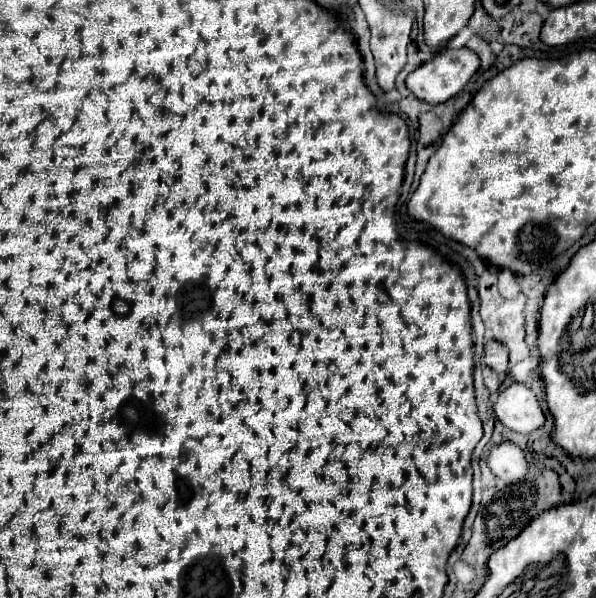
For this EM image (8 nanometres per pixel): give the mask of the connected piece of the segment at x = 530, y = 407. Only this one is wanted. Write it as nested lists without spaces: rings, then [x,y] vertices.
[[[518,382],[498,392],[494,400],[494,412],[496,412],[496,418],[504,426],[508,426],[514,432],[524,432],[524,434],[534,432],[546,422],[544,412],[532,388]]]

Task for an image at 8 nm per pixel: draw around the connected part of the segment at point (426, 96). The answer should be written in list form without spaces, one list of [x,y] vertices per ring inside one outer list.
[[[446,48],[442,52],[438,52],[432,60],[424,62],[420,68],[416,68],[412,74],[408,74],[406,78],[406,86],[414,92],[414,96],[418,96],[420,100],[424,102],[430,102],[430,104],[440,104],[440,102],[446,102],[450,98],[454,98],[466,84],[468,80],[476,74],[476,70],[480,68],[480,58],[476,52],[472,52],[470,48],[460,48],[460,50],[454,50],[454,48]]]

